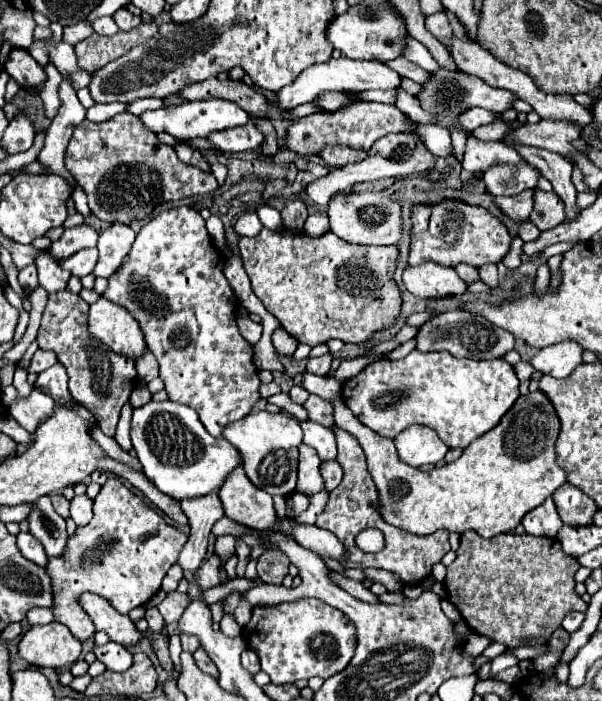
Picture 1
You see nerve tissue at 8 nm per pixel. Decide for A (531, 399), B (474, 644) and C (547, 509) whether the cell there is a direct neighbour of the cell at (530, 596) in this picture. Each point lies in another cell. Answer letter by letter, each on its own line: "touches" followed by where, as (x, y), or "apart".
A: touches (484, 536)
B: touches (483, 635)
C: touches (540, 535)

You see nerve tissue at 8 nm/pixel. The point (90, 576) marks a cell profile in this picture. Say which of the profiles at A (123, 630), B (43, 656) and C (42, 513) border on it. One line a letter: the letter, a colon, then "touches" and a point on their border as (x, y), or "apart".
A: touches (105, 600)
B: touches (68, 629)
C: touches (63, 549)

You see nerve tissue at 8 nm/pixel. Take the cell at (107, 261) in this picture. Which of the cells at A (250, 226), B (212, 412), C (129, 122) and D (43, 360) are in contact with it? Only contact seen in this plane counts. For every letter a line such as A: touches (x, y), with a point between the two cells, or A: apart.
A: apart
B: touches (124, 258)
C: touches (120, 221)
D: apart

